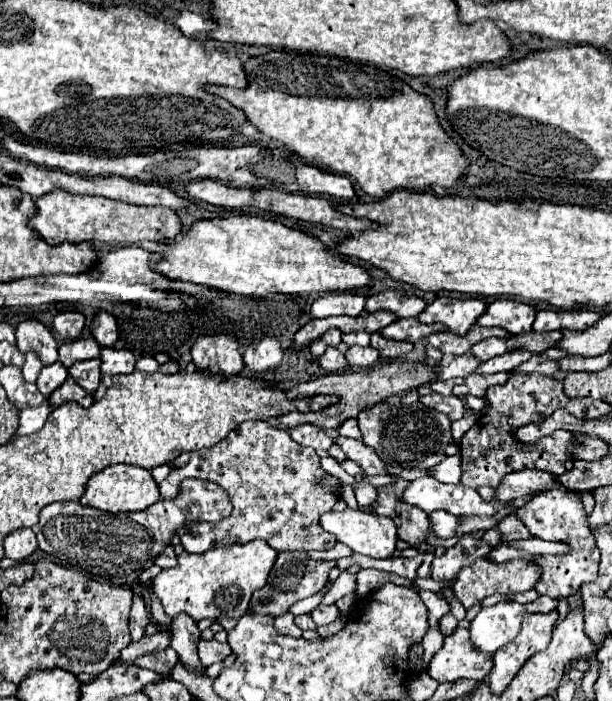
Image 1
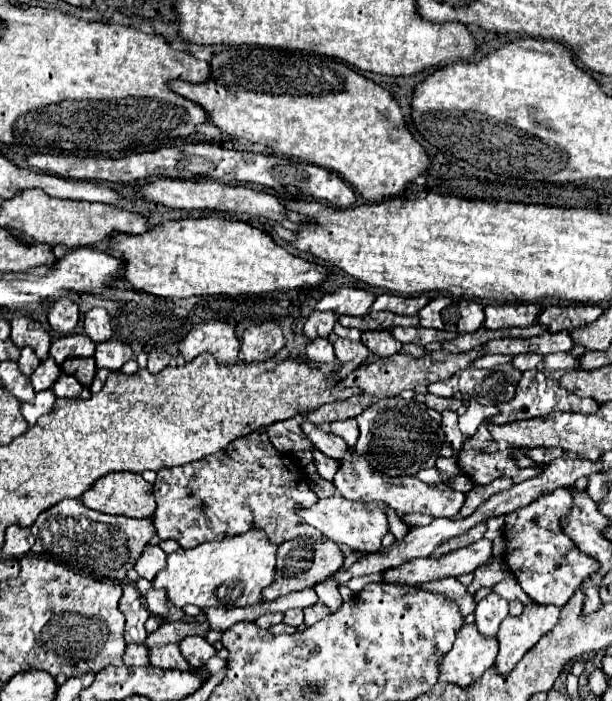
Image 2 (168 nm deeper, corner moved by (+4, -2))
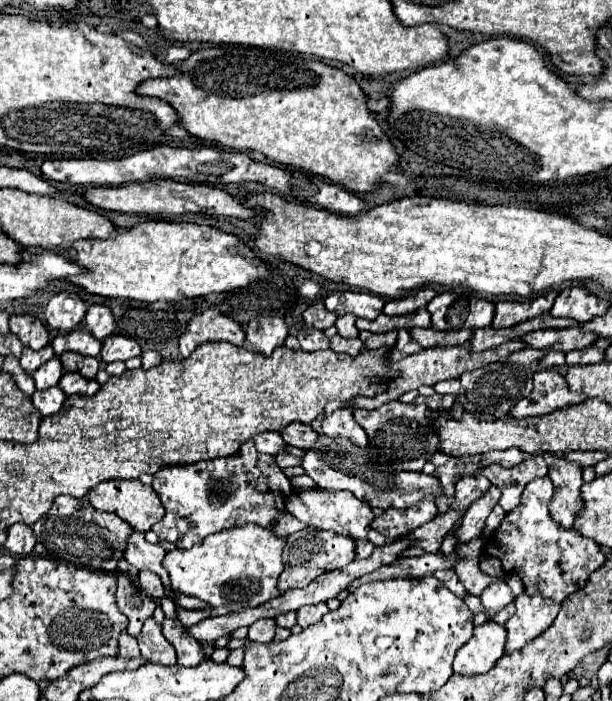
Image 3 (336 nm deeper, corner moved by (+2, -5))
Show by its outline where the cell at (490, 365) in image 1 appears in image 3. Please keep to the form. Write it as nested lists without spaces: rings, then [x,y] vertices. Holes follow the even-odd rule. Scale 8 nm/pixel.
[[[550,351],[540,363],[536,363],[536,369],[550,369],[550,367],[562,367],[566,365],[566,359],[564,359],[564,353],[562,351]]]

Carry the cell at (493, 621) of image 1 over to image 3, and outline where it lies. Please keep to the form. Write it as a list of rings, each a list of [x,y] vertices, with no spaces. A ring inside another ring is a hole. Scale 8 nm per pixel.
[[[494,581],[494,583],[490,583],[484,589],[484,593],[480,595],[480,599],[482,599],[482,605],[486,607],[486,611],[490,615],[494,615],[500,609],[504,609],[508,603],[512,603],[514,595],[512,595],[510,587],[504,581]]]

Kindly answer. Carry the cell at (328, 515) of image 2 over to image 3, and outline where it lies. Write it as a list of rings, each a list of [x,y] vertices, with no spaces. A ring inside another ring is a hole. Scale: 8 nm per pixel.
[[[296,489],[286,499],[286,511],[292,513],[306,525],[336,531],[342,535],[350,535],[352,539],[362,539],[370,531],[370,523],[374,519],[368,503],[356,499],[348,491],[326,491],[326,489]]]

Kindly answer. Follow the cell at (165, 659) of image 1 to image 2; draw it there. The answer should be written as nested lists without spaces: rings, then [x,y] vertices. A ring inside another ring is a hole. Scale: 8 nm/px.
[[[128,644],[124,652],[126,666],[150,666],[148,648],[144,644]]]

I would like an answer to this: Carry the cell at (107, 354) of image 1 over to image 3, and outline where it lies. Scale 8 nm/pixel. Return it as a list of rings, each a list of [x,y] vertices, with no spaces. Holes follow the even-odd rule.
[[[110,335],[108,339],[104,339],[102,343],[102,353],[100,359],[104,363],[112,363],[112,361],[128,361],[132,357],[138,357],[140,345],[134,339],[122,337],[122,335]]]

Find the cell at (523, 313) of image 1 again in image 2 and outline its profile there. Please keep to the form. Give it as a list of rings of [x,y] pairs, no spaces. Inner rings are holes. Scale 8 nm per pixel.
[[[496,304],[486,306],[484,328],[500,330],[500,328],[526,328],[536,322],[540,308],[538,304]]]

